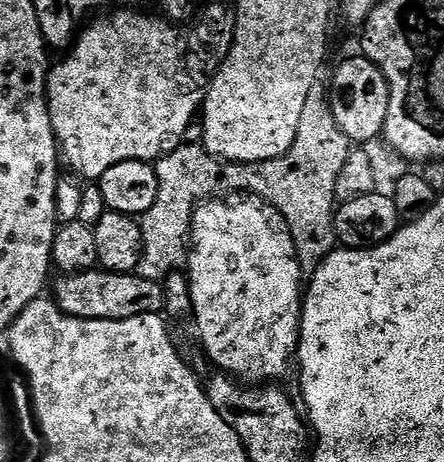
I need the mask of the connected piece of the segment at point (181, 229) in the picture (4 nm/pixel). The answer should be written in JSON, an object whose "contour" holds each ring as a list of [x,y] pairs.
{"contour":[[[310,100],[303,108],[303,116],[299,119],[299,132],[295,144],[286,154],[278,158],[262,162],[226,162],[218,160],[201,144],[198,146],[183,144],[178,150],[164,154],[155,163],[158,176],[158,199],[155,200],[154,206],[139,218],[141,231],[145,237],[145,250],[135,272],[141,278],[162,281],[165,276],[180,267],[182,269],[188,263],[193,214],[198,206],[211,198],[242,192],[257,194],[267,199],[285,217],[289,230],[293,233],[293,243],[297,245],[297,258],[301,262],[302,271],[316,271],[321,261],[333,253],[339,242],[335,225],[335,211],[339,205],[336,185],[339,184],[340,174],[348,162],[350,151],[351,143],[348,136],[339,128],[333,115],[332,105],[328,101]]]}

